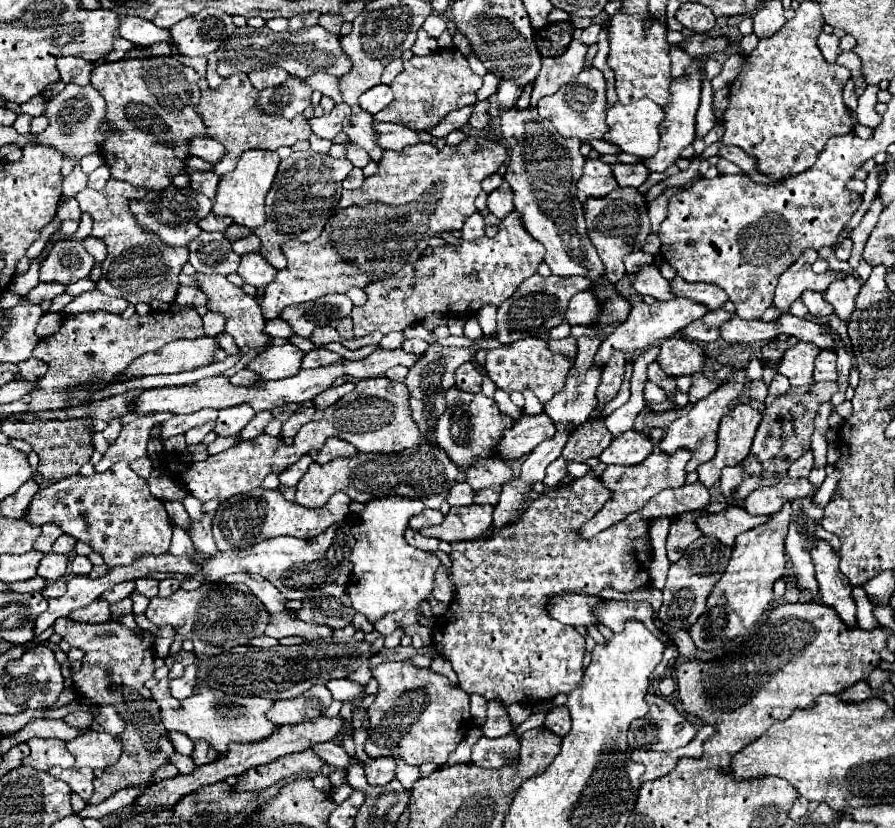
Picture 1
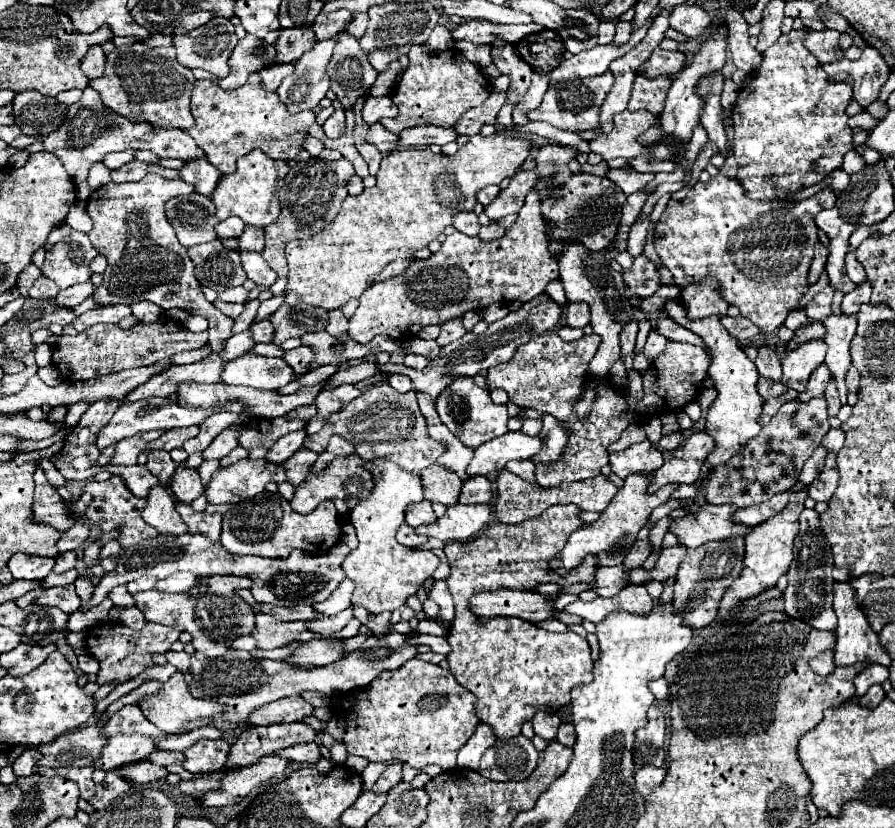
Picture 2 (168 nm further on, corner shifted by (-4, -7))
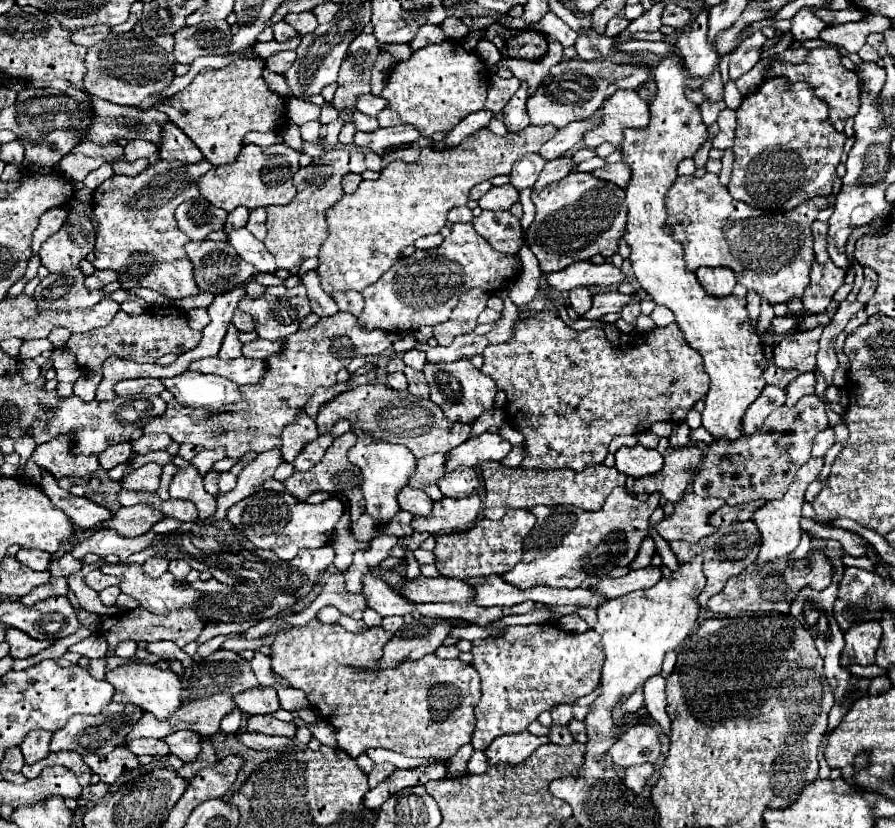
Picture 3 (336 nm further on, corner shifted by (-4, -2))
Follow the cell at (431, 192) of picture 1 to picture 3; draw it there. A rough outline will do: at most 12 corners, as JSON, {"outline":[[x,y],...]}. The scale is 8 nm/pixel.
{"outline":[[555,126],[393,160],[327,210],[321,288],[361,292]]}

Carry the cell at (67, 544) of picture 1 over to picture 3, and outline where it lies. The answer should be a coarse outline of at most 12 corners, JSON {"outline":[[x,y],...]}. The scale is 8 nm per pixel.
{"outline":[[65,556],[51,560],[51,576],[67,576],[79,572],[81,560]]}

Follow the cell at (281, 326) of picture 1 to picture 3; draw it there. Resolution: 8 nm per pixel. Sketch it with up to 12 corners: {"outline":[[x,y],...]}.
{"outline":[[235,310],[231,322],[241,332],[253,332],[253,318]]}

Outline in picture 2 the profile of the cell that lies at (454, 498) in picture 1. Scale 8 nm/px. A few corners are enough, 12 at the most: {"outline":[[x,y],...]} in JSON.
{"outline":[[433,463],[421,471],[423,497],[457,503],[463,481]]}

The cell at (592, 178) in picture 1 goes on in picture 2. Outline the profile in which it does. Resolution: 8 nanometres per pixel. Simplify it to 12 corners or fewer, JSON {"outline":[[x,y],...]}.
{"outline":[[571,175],[541,201],[549,253],[609,247],[627,195]]}

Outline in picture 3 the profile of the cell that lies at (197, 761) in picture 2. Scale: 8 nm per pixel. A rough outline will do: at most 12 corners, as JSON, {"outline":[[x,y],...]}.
{"outline":[[179,730],[163,740],[183,762],[199,756],[199,732]]}

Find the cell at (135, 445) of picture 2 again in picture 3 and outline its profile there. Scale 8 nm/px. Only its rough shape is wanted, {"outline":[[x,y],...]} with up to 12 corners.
{"outline":[[349,312],[321,318],[267,358],[229,412],[177,400],[143,426],[229,458],[281,444],[317,386],[395,334]]}

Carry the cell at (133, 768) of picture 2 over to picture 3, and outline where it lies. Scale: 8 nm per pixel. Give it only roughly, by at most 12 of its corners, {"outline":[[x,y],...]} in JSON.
{"outline":[[123,746],[107,756],[87,754],[83,760],[101,782],[119,776],[141,766]]}

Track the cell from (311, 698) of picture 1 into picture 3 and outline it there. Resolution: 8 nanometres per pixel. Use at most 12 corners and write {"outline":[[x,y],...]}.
{"outline":[[245,690],[235,702],[245,714],[273,714],[281,708],[277,690]]}

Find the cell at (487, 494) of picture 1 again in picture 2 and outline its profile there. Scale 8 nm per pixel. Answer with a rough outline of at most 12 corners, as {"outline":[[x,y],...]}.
{"outline":[[475,475],[463,481],[459,503],[491,503],[491,481]]}

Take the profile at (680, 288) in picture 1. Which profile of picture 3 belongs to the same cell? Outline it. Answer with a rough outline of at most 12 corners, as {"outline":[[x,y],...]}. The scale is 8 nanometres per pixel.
{"outline":[[601,292],[583,318],[599,318],[607,312],[621,312],[639,294]]}

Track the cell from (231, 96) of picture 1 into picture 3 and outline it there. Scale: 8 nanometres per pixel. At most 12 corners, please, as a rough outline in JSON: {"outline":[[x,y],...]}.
{"outline":[[263,60],[203,68],[157,104],[213,166],[245,134],[283,132],[287,100]]}

